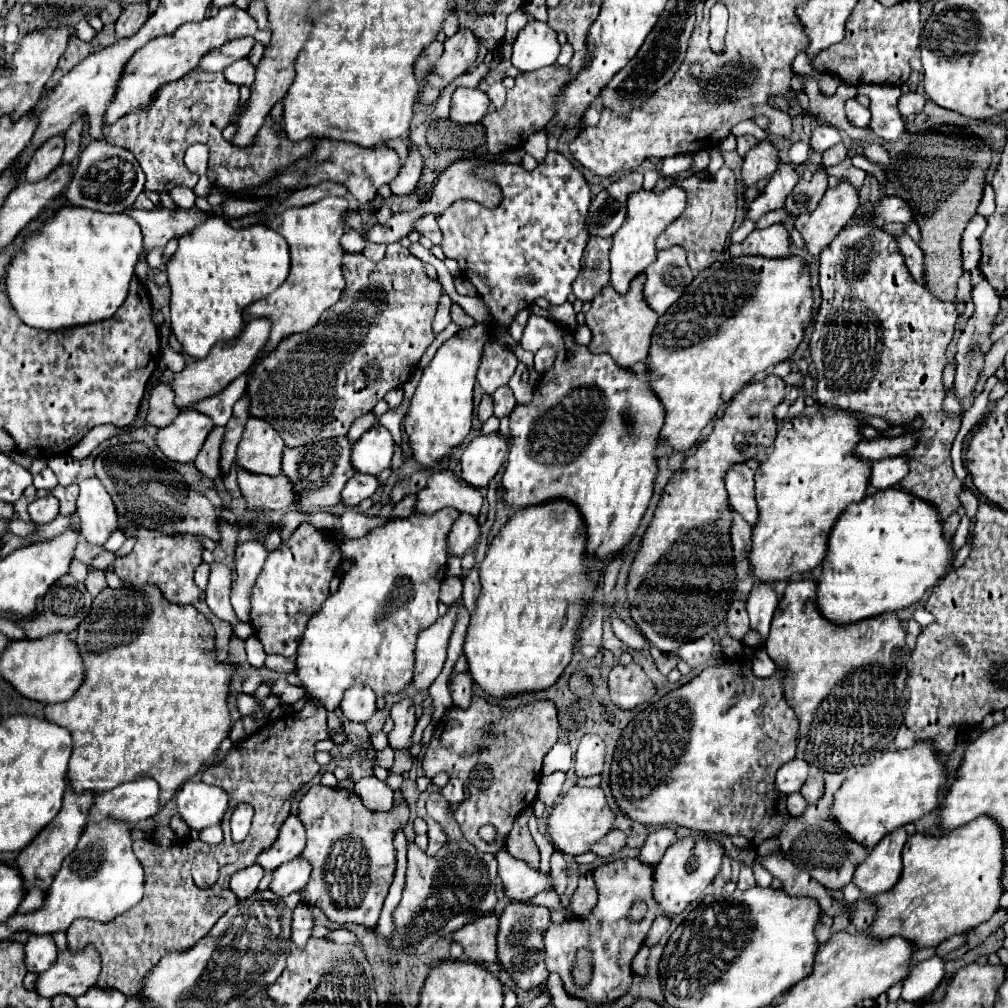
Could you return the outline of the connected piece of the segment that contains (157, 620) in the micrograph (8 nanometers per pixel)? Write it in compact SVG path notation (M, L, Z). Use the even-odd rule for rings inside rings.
M146 586L146 588L140 588L140 590L130 590L130 588L112 590L112 588L104 588L94 598L92 610L88 612L88 616L80 622L76 638L74 638L74 644L76 644L82 660L84 660L86 678L84 678L84 682L80 684L80 688L76 690L76 694L70 700L60 702L60 704L48 704L44 708L44 716L50 722L68 728L70 734L72 734L72 738L74 738L74 752L72 752L70 766L68 766L68 782L70 782L72 790L76 794L94 792L94 790L102 792L102 790L116 788L122 782L136 780L140 776L150 776L160 786L160 808L164 808L166 802L176 794L176 790L184 782L188 782L206 764L206 760L218 750L220 742L224 738L228 738L228 734L230 734L232 720L230 720L226 698L228 698L228 678L232 676L234 668L228 666L228 664L218 664L214 660L214 626L206 620L206 616L202 616L198 610L194 610L190 606L178 608L176 604L166 604L162 600L162 594L154 586Z

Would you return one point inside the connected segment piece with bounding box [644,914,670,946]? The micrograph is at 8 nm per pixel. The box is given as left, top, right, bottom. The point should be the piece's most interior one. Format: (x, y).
(660, 925)

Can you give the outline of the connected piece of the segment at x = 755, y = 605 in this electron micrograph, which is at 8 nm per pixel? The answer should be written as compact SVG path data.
M756 584L750 592L750 598L746 600L746 612L750 618L750 630L760 634L760 644L764 646L770 630L770 622L774 616L774 610L778 606L778 598L772 584Z

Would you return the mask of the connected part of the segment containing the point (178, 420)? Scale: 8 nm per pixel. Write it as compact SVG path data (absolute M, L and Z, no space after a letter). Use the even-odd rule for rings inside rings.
M190 408L180 412L168 426L158 428L156 446L170 462L188 464L200 452L210 428L212 420Z

